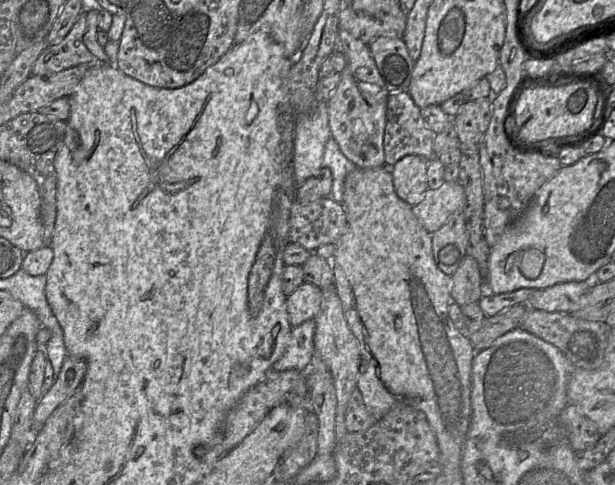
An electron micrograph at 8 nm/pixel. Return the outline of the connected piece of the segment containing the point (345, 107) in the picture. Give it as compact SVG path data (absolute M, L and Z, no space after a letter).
M339 29L346 65L339 84L327 102L329 128L341 152L356 167L372 169L385 166L384 131L387 100L390 95L366 43Z

